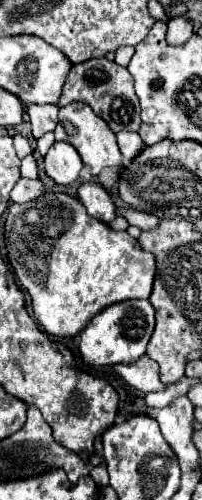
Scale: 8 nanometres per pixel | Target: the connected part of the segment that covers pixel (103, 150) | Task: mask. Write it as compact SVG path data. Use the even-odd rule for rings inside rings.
M69 104L69 106L61 108L59 124L53 134L55 134L55 140L69 142L79 152L83 164L89 166L93 176L99 176L99 172L105 166L121 168L121 164L123 164L123 156L119 156L115 134L111 132L111 128L107 128L107 124L103 124L103 120L99 120L99 116L95 116L95 112L91 112L91 108L87 108L87 104Z

